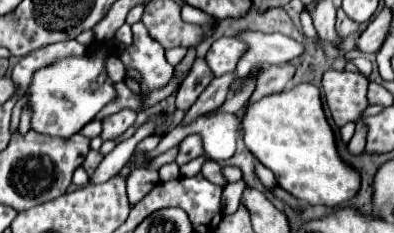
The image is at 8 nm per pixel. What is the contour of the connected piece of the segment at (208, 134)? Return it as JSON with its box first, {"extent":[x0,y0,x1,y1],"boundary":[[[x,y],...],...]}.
{"extent":[148,113,239,161],"boundary":[[[211,113],[209,117],[201,115],[199,119],[195,119],[195,123],[179,123],[175,129],[171,129],[171,133],[167,133],[157,149],[148,152],[150,158],[155,158],[161,153],[165,153],[167,149],[179,145],[185,137],[189,135],[199,135],[201,143],[203,143],[203,151],[209,159],[213,161],[227,161],[235,155],[235,147],[237,147],[237,135],[239,135],[239,121],[235,115],[231,113]]]}

